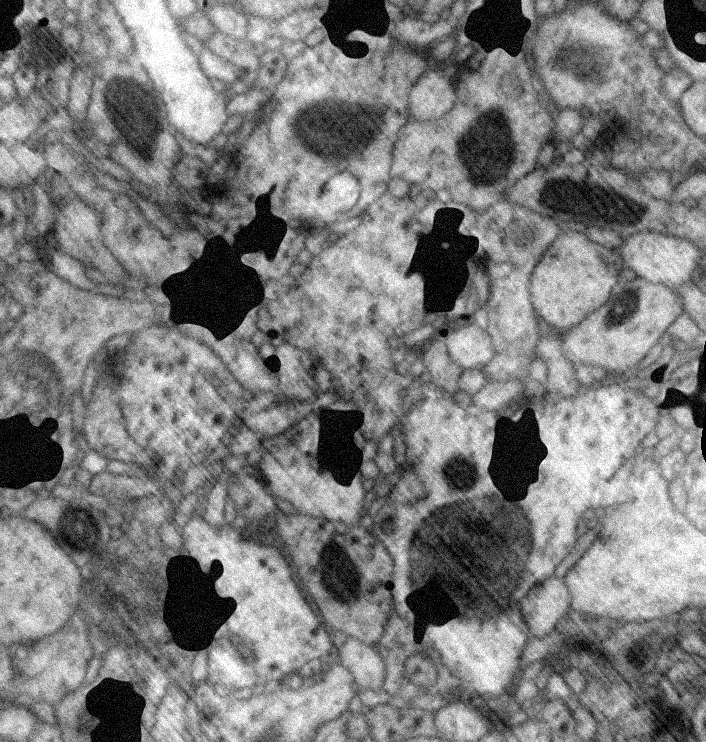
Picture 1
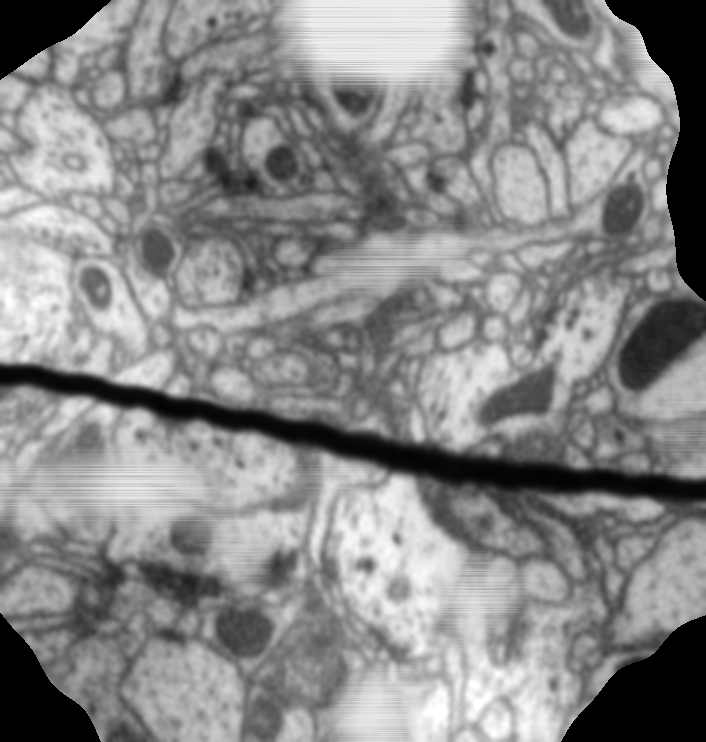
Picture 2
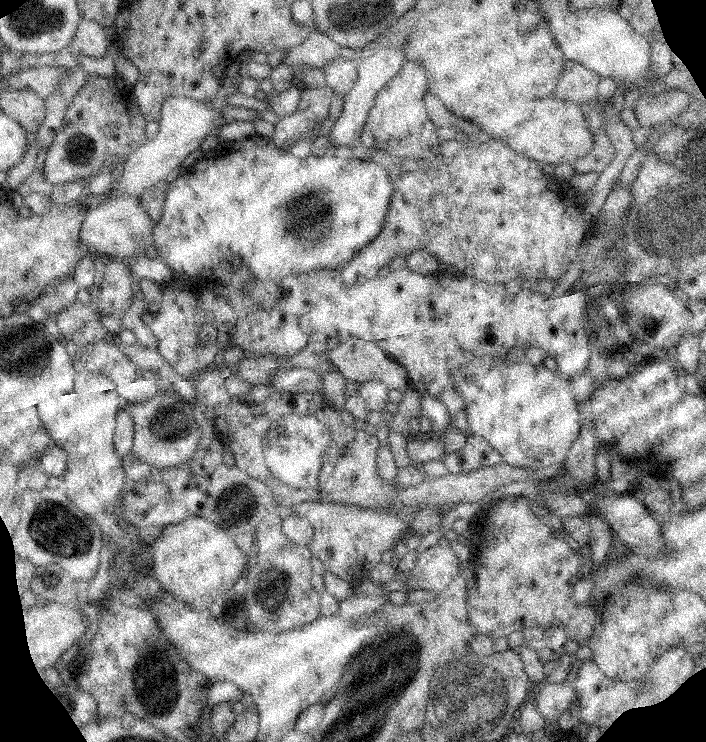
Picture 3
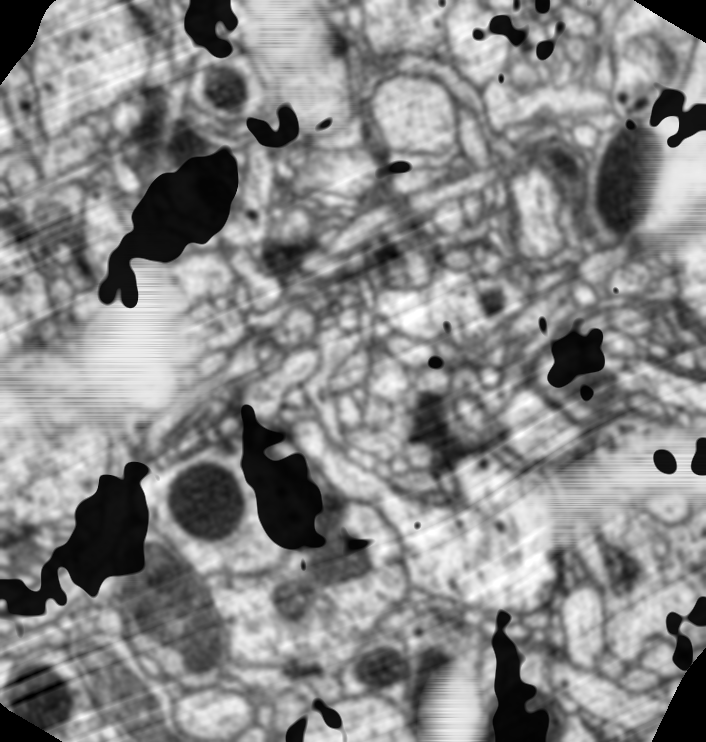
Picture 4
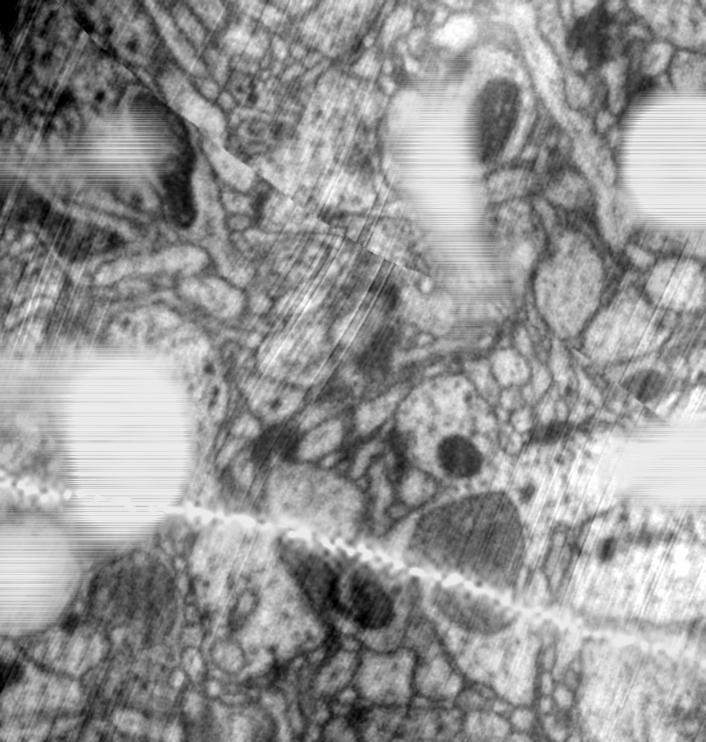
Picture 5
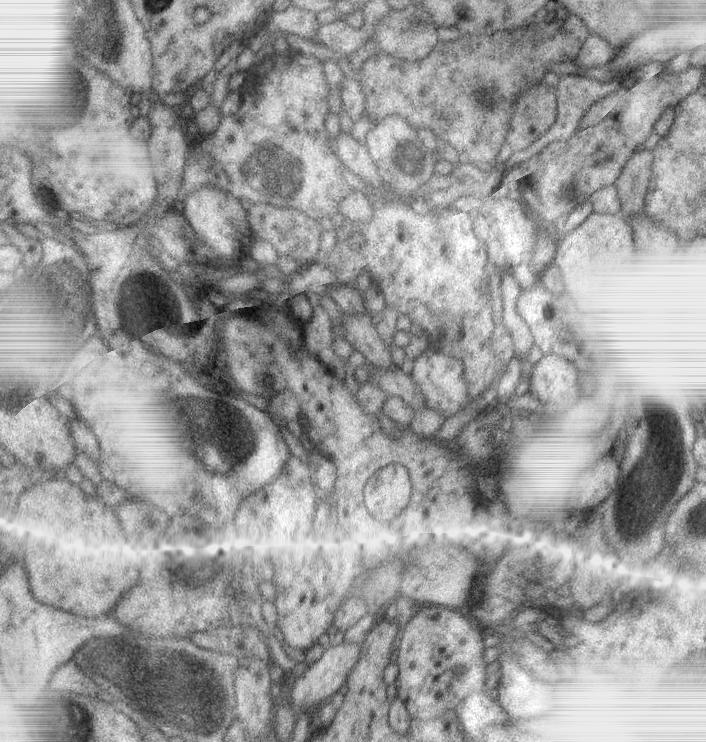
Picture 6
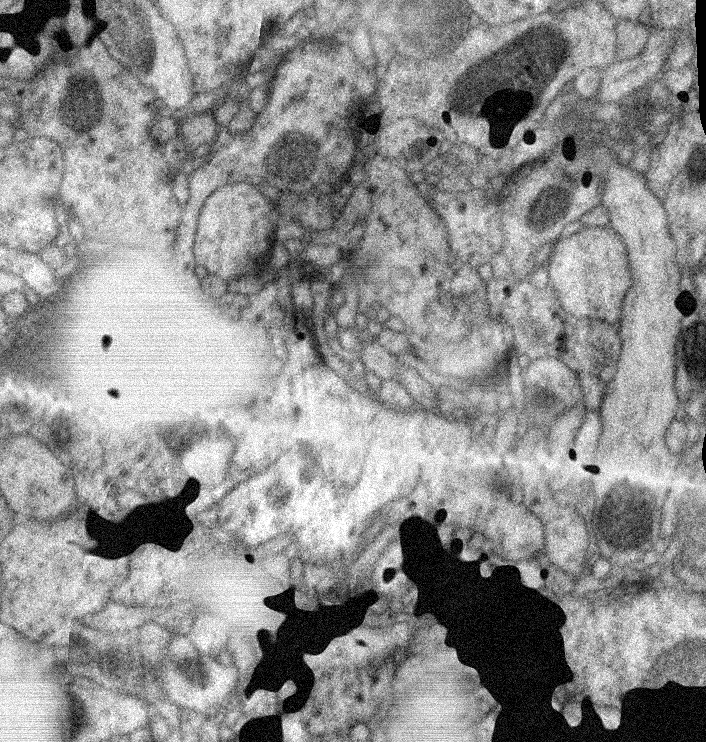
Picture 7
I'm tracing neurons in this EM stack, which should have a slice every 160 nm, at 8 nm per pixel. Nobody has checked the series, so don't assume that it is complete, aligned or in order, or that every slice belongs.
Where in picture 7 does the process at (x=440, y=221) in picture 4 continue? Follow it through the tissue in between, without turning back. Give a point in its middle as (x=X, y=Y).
(x=550, y=386)

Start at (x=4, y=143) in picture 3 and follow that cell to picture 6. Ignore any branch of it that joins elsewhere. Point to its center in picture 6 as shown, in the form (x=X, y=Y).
(x=523, y=695)

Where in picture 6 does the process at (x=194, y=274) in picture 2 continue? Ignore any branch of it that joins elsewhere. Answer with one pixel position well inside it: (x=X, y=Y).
(x=294, y=235)

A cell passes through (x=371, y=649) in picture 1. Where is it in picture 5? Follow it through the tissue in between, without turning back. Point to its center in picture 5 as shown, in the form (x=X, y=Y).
(x=385, y=676)

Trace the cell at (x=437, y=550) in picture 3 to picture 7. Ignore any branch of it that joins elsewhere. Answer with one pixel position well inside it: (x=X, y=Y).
(x=409, y=143)

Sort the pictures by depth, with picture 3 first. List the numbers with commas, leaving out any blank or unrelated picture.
3, 7, 6, 4, 2, 5, 1

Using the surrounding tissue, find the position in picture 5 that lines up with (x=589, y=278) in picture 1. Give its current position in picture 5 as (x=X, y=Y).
(x=578, y=285)

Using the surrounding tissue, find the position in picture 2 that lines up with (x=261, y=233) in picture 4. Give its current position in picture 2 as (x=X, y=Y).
(x=299, y=226)

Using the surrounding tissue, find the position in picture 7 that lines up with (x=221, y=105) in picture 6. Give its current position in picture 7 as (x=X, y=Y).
(x=252, y=87)

